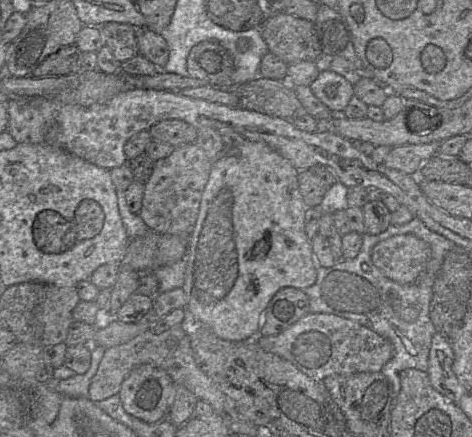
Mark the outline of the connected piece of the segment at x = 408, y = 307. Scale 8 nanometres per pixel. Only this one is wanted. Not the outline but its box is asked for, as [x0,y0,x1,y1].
[303,217,455,398]

